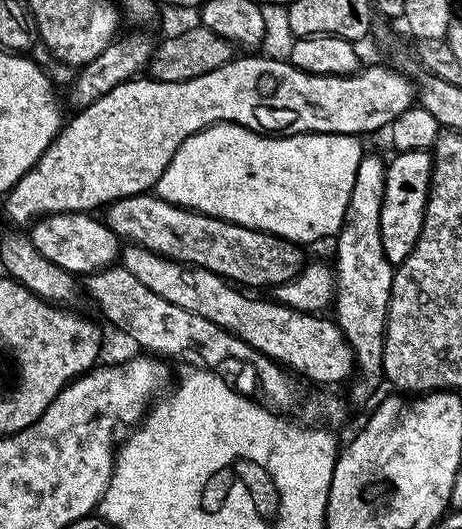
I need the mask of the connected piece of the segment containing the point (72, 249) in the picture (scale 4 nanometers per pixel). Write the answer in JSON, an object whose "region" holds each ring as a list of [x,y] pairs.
{"region":[[[88,212],[82,214],[49,214],[46,218],[38,218],[31,223],[30,237],[34,248],[38,248],[38,252],[42,252],[42,256],[46,256],[46,260],[58,264],[58,268],[68,271],[73,276],[95,274],[97,270],[103,270],[113,265],[122,250],[121,243],[108,225],[101,219],[99,222],[96,216]]]}

